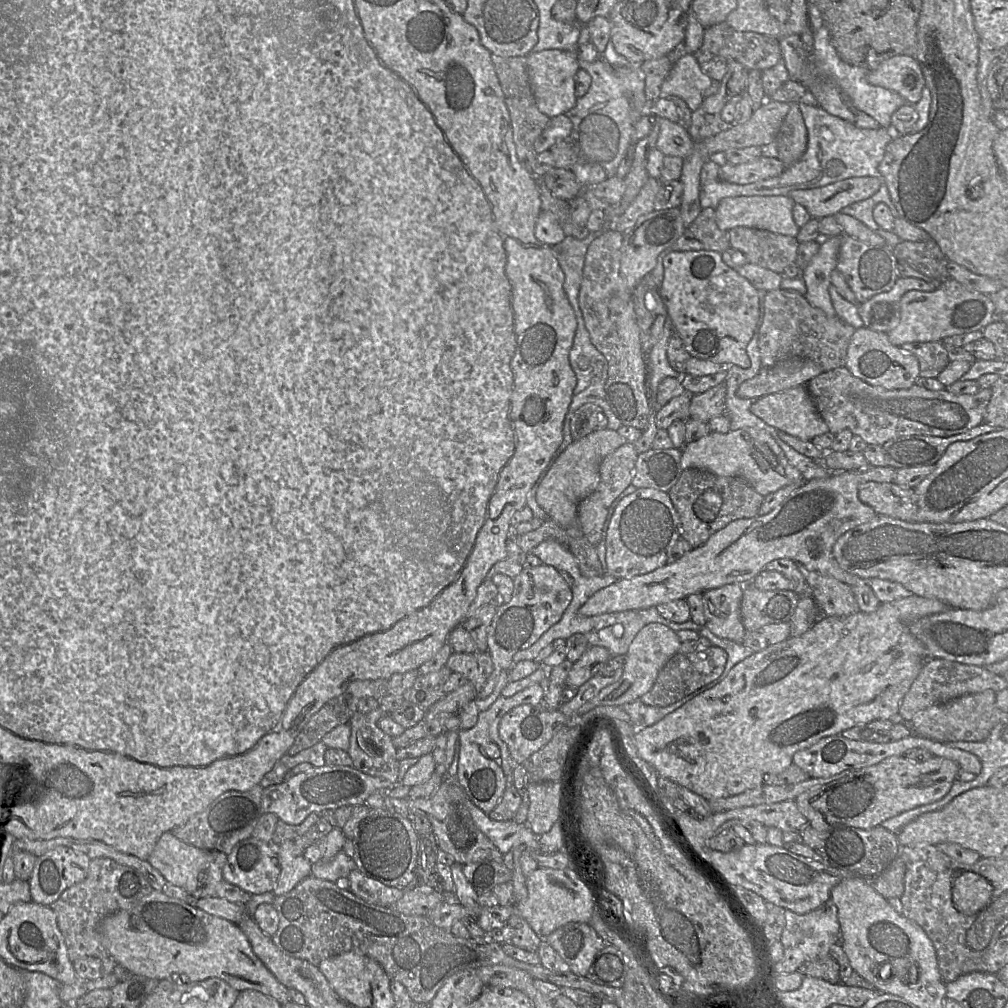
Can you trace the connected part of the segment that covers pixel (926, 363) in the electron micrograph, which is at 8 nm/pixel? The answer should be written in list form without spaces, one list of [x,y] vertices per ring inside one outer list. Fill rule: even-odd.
[[[941,341],[910,342],[900,348],[917,357],[920,377],[923,378],[937,378],[950,363],[947,348]]]

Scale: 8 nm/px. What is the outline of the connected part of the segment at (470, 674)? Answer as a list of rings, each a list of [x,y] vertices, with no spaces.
[[[488,652],[452,653],[446,666],[452,672],[461,673],[471,682],[477,694],[483,689],[493,671],[493,662]]]

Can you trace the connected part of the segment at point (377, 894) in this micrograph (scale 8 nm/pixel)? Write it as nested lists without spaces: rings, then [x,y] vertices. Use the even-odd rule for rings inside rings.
[[[354,869],[348,875],[349,890],[364,901],[380,906],[391,906],[398,901],[404,890],[388,887],[377,880],[364,876]]]

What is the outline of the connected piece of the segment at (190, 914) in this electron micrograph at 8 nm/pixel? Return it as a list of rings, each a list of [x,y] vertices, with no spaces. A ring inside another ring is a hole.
[[[153,890],[132,907],[106,916],[99,924],[102,943],[115,962],[131,974],[154,978],[159,981],[173,979],[182,983],[217,977],[237,991],[257,990],[275,998],[280,1004],[291,1001],[289,989],[281,984],[255,955],[247,936],[238,924],[211,915],[186,902]]]

